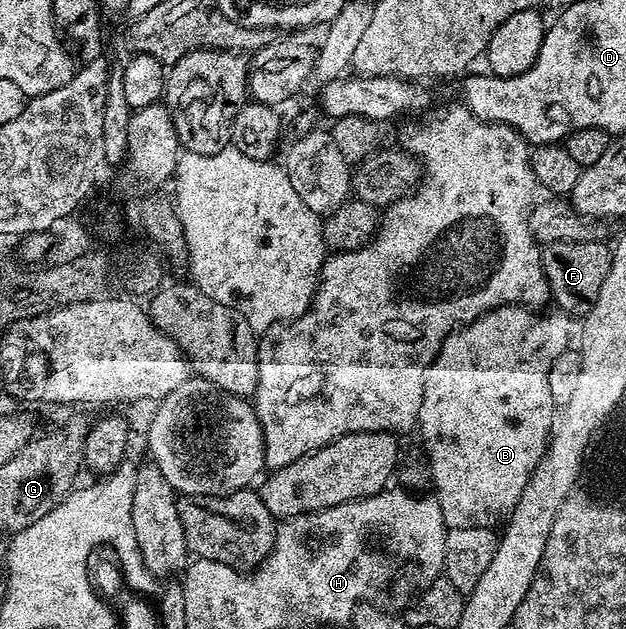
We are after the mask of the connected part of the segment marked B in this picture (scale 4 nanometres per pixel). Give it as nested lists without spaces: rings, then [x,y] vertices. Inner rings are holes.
[[[506,304],[499,308],[493,308],[485,312],[477,320],[470,320],[468,324],[450,331],[449,336],[443,342],[439,354],[429,363],[425,369],[423,378],[423,406],[419,406],[417,415],[417,428],[421,432],[421,440],[425,443],[425,456],[428,475],[431,477],[432,491],[437,497],[439,506],[443,510],[446,529],[450,528],[491,528],[496,529],[502,522],[508,521],[509,515],[515,510],[519,502],[519,494],[523,494],[523,486],[527,486],[527,478],[539,466],[539,462],[545,456],[545,449],[549,447],[549,437],[553,430],[555,419],[555,405],[551,398],[551,389],[547,386],[547,374],[551,374],[551,362],[559,358],[565,349],[570,347],[568,315],[553,310],[550,316],[540,316],[540,311],[526,308],[520,304]]]

